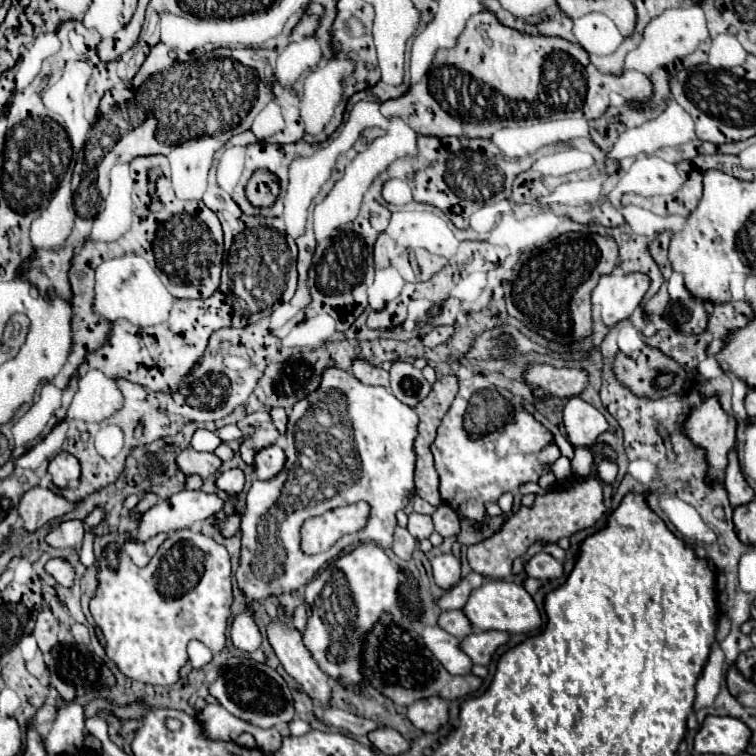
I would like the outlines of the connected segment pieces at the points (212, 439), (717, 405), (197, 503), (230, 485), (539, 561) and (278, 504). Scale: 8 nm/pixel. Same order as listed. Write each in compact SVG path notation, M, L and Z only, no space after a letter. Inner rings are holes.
M197 429L197 431L193 433L191 447L193 447L195 451L215 451L219 445L221 445L221 439L219 439L215 433L207 431L207 429Z
M719 395L703 397L701 405L695 407L685 423L685 431L693 443L707 449L709 479L723 479L727 465L727 453L735 445L737 419L725 413Z
M201 489L179 491L169 499L151 507L143 517L139 529L133 533L137 539L145 541L155 533L169 533L175 529L191 527L197 521L215 517L223 511L227 501L217 493L205 493Z
M231 469L231 471L225 471L219 479L217 479L217 487L231 493L231 495L237 495L241 489L243 489L243 483L245 483L245 477L243 477L243 471L241 469Z
M537 553L525 563L523 571L535 579L557 579L563 575L563 565L547 553Z
M325 367L321 385L297 401L289 411L287 421L287 447L285 467L269 481L253 481L247 493L247 509L241 519L241 565L237 569L237 581L241 591L251 597L271 597L287 591L295 591L307 585L315 573L333 557L353 549L357 543L377 543L387 549L393 543L393 531L397 527L395 513L403 509L413 497L413 439L417 435L417 413L413 407L401 403L389 387L371 387L361 383L351 371ZM365 501L371 507L367 525L351 535L341 537L329 551L307 555L301 549L301 527L305 521L323 515L325 511Z

